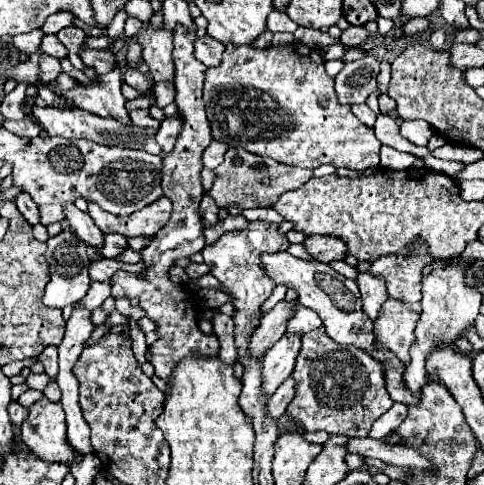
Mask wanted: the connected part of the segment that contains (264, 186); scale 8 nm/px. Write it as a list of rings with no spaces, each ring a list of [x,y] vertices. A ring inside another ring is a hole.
[[[229,148],[225,154],[225,160],[215,168],[215,180],[207,196],[215,200],[219,208],[227,206],[239,206],[239,208],[269,208],[275,204],[277,196],[283,194],[283,190],[295,190],[303,186],[313,176],[311,170],[295,168],[295,166],[283,166],[271,158],[261,158],[257,154]]]

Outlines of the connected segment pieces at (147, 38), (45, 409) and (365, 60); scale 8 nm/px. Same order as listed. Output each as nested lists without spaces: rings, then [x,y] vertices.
[[[145,26],[139,36],[137,42],[143,46],[143,58],[153,74],[155,82],[175,82],[175,64],[171,58],[171,50],[173,50],[173,32],[165,30],[165,28],[153,28],[153,26]]]
[[[41,398],[29,408],[27,420],[21,424],[21,438],[27,448],[45,462],[79,464],[83,454],[67,442],[65,412],[59,402]]]
[[[365,54],[363,58],[345,64],[345,68],[335,76],[335,90],[341,104],[359,104],[377,92],[377,76],[381,62]]]

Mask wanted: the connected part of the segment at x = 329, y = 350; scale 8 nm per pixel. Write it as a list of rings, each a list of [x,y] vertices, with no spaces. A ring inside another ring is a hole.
[[[321,328],[301,336],[301,350],[295,362],[295,398],[287,406],[287,418],[299,422],[303,430],[325,430],[343,436],[369,436],[371,422],[393,406],[385,386],[385,366],[357,346],[341,352],[333,338]]]

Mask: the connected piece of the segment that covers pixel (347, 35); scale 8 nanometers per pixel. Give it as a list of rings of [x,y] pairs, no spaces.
[[[351,26],[351,28],[347,28],[347,30],[343,30],[343,34],[341,34],[341,44],[345,44],[345,46],[349,46],[349,48],[353,48],[353,46],[361,46],[365,40],[367,40],[367,30],[363,28],[363,26]]]

